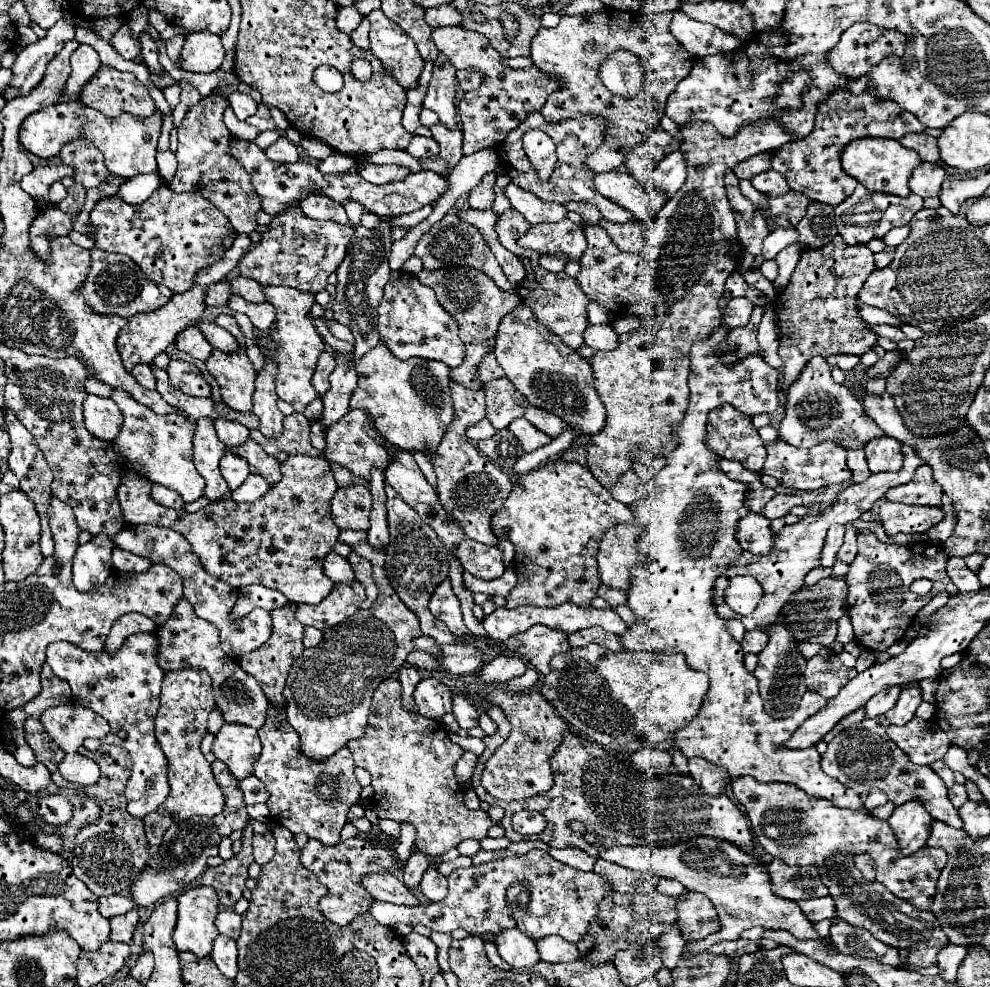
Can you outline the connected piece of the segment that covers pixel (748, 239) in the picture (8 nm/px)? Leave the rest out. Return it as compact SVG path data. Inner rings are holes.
M733 209L735 221L737 221L737 231L739 231L739 241L743 245L743 249L751 255L761 255L763 247L763 239L767 237L769 229L765 225L765 219L761 217L759 211L755 211L751 221L745 221L735 209Z

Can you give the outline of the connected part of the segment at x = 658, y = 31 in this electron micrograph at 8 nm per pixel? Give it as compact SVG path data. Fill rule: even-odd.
M603 9L603 11L595 11L595 13L581 13L581 15L563 15L561 23L557 27L539 29L535 39L531 41L533 63L545 73L561 75L567 83L565 89L553 93L553 97L547 99L547 103L541 109L541 115L549 123L561 123L567 119L575 119L577 115L593 115L593 117L603 117L607 121L607 131L603 135L603 143L585 159L585 165L591 171L603 173L603 171L619 169L625 153L631 151L637 143L641 143L645 133L651 127L659 125L661 117L665 115L667 97L673 93L677 83L681 79L685 79L685 75L689 75L691 65L693 65L693 57L669 33L671 17L673 15L647 15L643 11L617 11L617 9ZM619 49L633 53L639 59L639 63L643 65L643 91L637 93L635 97L613 95L609 89L605 89L603 81L597 81L597 71L599 71L601 63L605 63L605 59Z

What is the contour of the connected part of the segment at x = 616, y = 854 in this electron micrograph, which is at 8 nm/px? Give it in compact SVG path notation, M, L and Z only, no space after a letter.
M697 837L697 839L677 843L673 847L651 847L651 845L609 847L609 849L601 849L599 857L633 871L649 873L653 877L675 879L687 891L703 893L717 907L717 913L721 919L721 931L709 935L709 939L701 939L701 943L687 943L685 951L703 951L705 945L737 939L741 931L755 925L789 929L789 933L793 933L797 939L819 937L817 931L813 929L813 923L805 919L797 903L773 895L767 867L757 859L753 859L751 855L745 855L745 851L741 851L739 847L733 847L731 843L709 839L709 837Z

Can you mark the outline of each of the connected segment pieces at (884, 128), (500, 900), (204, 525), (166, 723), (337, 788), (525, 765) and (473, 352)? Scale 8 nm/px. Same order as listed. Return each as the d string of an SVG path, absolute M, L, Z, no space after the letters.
M835 91L817 111L813 131L807 137L781 147L775 153L773 169L785 175L785 179L789 179L789 187L793 191L807 195L811 201L837 207L857 187L857 179L845 175L845 171L841 169L839 153L845 147L845 143L861 137L901 139L905 133L921 133L923 129L925 127L919 123L915 115L901 111L895 103L881 101L875 95L853 97L849 95L849 91Z
M531 849L525 855L505 857L489 861L483 865L471 865L469 869L455 869L449 877L449 893L443 901L429 905L395 905L385 901L373 901L373 917L381 925L425 925L431 931L451 933L455 929L465 929L471 935L495 935L505 927L517 927L531 939L541 939L545 935L559 935L565 941L577 943L583 939L593 917L597 917L597 903L609 889L605 881L589 871L579 871L557 859L547 851Z
M289 455L281 463L281 481L269 489L261 499L253 503L235 503L233 499L209 503L197 513L187 513L183 509L161 507L151 499L151 491L145 489L145 477L131 469L123 469L121 483L117 487L117 501L121 503L121 513L125 523L139 525L165 525L177 533L181 533L193 547L193 551L201 557L201 565L213 577L229 583L231 587L247 587L251 583L263 583L269 589L281 591L291 603L321 603L333 589L333 581L325 579L321 571L321 559L333 549L339 527L335 527L329 517L329 499L333 499L337 491L337 483L333 479L333 471L329 463L321 457L309 455Z
M181 669L165 673L159 699L161 705L155 717L155 737L167 757L171 791L165 803L143 819L149 845L159 845L169 825L185 821L193 815L215 817L225 805L225 797L211 773L211 765L199 749L201 739L207 735L207 715L215 705L209 673L205 669Z
M271 707L265 727L259 729L263 751L255 761L253 771L253 775L259 777L269 791L267 807L271 811L271 819L287 827L291 833L305 833L323 845L335 845L339 843L339 833L347 823L347 811L359 801L361 793L349 749L343 747L337 755L333 755L333 759L327 759L325 763L313 763L297 751L297 735L293 735L293 729L287 727L289 723L281 719L283 731L279 733L277 719L273 719L273 715L277 715L277 711Z
M491 685L487 689L491 689L491 693L487 693L485 699L491 705L497 705L505 711L505 717L509 719L513 729L511 737L487 761L481 773L481 785L485 787L485 791L489 791L489 795L503 801L527 799L549 791L553 787L553 773L549 767L549 759L553 757L553 751L559 747L561 735L565 731L573 731L573 727L565 719L561 719L557 711L553 711L553 705L545 701L537 689L529 693L509 693L503 691L501 685Z
M449 267L449 269L437 269L437 271L421 271L417 275L419 283L425 283L437 293L437 299L441 307L459 323L459 339L465 343L465 359L459 367L451 369L451 379L463 387L469 389L481 389L483 383L477 377L479 363L483 355L491 353L495 347L495 333L501 319L511 313L519 303L517 293L505 293L501 291L485 273L473 271L471 267Z

